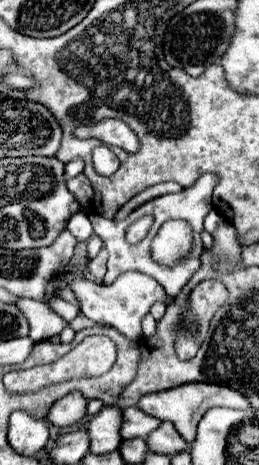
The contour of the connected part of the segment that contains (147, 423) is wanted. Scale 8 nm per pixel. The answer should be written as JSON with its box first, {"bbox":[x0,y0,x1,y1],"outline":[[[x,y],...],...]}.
{"bbox":[120,406,160,440],"outline":[[[130,406],[124,410],[124,428],[120,428],[120,432],[124,432],[124,440],[126,438],[146,438],[158,426],[160,426],[158,418],[152,418],[140,412],[138,406]]]}

